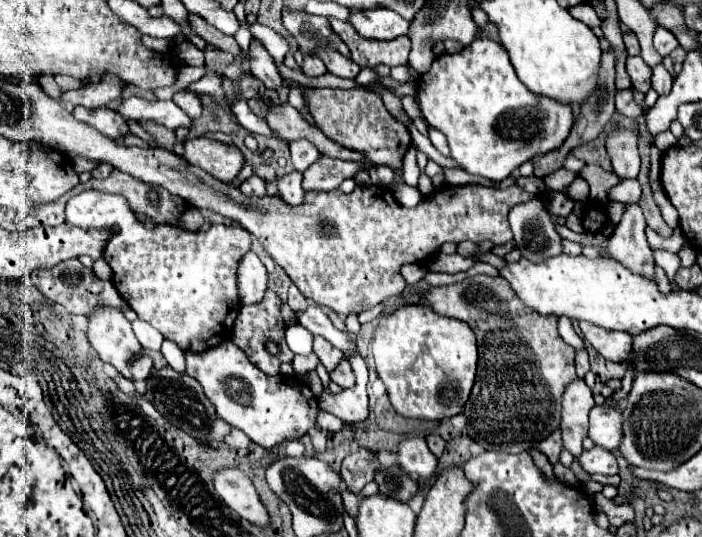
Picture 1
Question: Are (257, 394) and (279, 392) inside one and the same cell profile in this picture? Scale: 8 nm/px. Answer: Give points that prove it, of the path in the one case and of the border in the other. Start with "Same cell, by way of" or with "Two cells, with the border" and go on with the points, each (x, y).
Same cell, by way of (263, 398)

